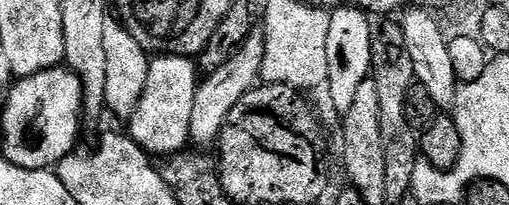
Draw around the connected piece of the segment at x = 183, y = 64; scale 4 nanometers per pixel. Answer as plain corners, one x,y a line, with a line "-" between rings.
159,54
150,61
144,92
140,94
140,100
129,119
129,125
131,125
129,135
152,157
173,156
175,144
181,145
181,142
190,141
189,118
193,110
195,89
200,80
196,61
190,56

